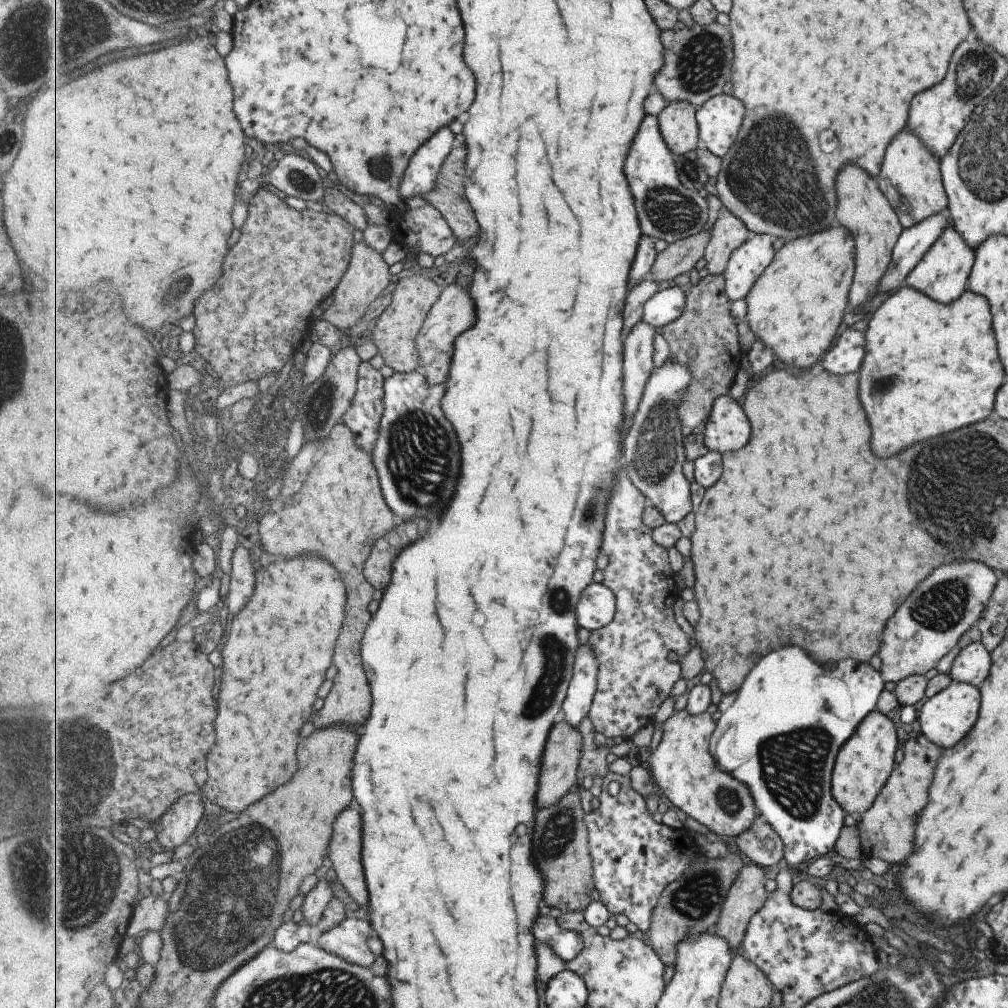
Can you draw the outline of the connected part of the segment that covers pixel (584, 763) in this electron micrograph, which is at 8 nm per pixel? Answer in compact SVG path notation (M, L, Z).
M592 726L593 730L581 730L584 736L584 757L580 764L580 770L584 776L599 776L605 778L610 772L605 772L608 757L611 755L605 746L598 746L595 742L595 734L598 730Z

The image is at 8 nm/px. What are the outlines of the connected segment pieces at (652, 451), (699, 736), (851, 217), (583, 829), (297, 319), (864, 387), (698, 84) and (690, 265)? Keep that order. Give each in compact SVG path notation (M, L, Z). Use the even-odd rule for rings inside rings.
M665 361L655 368L647 381L640 405L632 418L632 425L624 438L624 453L626 454L626 470L633 484L648 498L648 502L657 505L669 523L681 522L693 512L691 502L691 484L685 478L683 466L688 457L684 445L684 430L678 413L678 406L684 402L686 391L693 382L694 374L686 364L679 361Z
M686 709L673 713L663 724L661 742L652 751L650 772L658 792L669 799L674 806L704 824L712 832L737 838L752 828L759 812L749 787L717 766L710 746L713 733L716 732L716 726L717 722L706 711L700 715L692 715Z
M855 164L843 166L836 178L836 213L835 223L845 227L853 237L853 282L849 288L849 302L853 308L851 317L857 318L861 306L877 293L877 282L889 266L891 250L901 233L901 224L889 206L881 190L877 188L876 178ZM857 310L857 314L855 314Z
M574 789L551 808L541 808L537 814L537 846L533 852L543 876L547 878L545 902L562 914L585 912L592 905L591 894L596 890L590 834L585 820L588 810L582 804L580 789Z
M260 190L257 192L255 196L249 200L248 211L247 222L245 222L243 228L240 230L240 237L228 252L228 256L225 259L224 273L219 277L216 284L213 285L199 301L197 301L196 308L193 312L196 324L192 330L195 336L193 350L208 361L210 376L220 377L224 382L225 387L237 386L237 384L241 384L241 382L249 382L249 380L257 382L258 380L261 380L263 376L267 376L269 372L273 372L273 370L279 372L286 368L289 359L292 358L293 352L289 352L289 350L293 350L293 344L295 344L295 350L299 350L300 345L305 342L306 337L311 338L313 331L318 324L315 321L310 321L311 314L313 314L313 310L315 310L315 308L317 308L317 306L319 306L329 294L333 294L336 288L340 285L340 282L345 276L350 262L352 261L352 250L356 243L355 234L353 234L355 228L346 218L343 218L335 212L323 213L315 206L308 206L304 210L295 210L293 206L289 206L289 204L285 202L285 199L281 199L279 194L273 194L271 190Z
M903 285L897 292L887 296L887 299L883 300L881 305L876 310L871 311L868 316L869 322L867 323L867 330L865 330L867 354L863 358L859 374L861 374L861 406L865 406L865 414L869 414L869 426L873 426L873 454L877 454L879 458L885 458L885 456L891 456L891 454L895 454L895 452L899 452L899 450L903 450L903 448L907 448L919 440L935 438L935 436L945 434L949 430L955 430L955 428L961 428L961 426L967 426L967 424L973 424L973 422L979 422L983 418L991 416L994 397L999 386L1001 386L1001 382L1003 382L1004 372L1001 362L999 362L999 356L997 356L989 306L981 294L970 293L969 290L965 290L957 300L953 300L949 304L939 304L939 302L933 302L931 298L925 297L925 294Z
M679 21L672 29L662 32L666 44L666 63L657 76L657 92L670 103L689 101L696 107L710 98L725 92L725 84L731 80L736 57L729 27L716 22L709 25L693 24L691 28Z
M712 230L701 231L701 234L690 236L669 244L659 253L657 262L652 268L653 279L658 283L666 284L668 280L675 280L677 276L691 272L697 262L706 256L706 248L712 240Z

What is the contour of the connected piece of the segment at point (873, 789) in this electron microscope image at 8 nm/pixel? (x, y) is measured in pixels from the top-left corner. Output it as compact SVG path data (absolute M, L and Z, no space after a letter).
M873 710L857 724L849 740L841 746L835 756L830 775L830 792L833 800L849 816L866 813L876 801L877 792L885 785L893 766L893 756L897 750L895 726L890 716Z

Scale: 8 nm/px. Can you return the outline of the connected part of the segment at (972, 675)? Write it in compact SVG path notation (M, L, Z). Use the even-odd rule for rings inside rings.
M980 643L961 648L949 668L951 681L979 686L985 680L989 670L989 654Z

